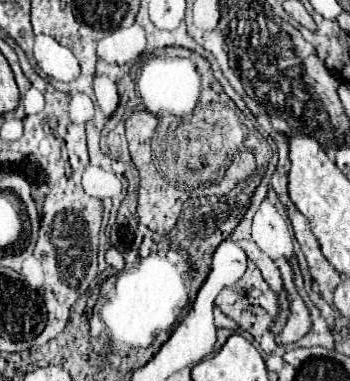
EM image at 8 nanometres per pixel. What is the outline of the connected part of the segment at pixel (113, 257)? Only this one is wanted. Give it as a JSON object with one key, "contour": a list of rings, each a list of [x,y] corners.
{"contour":[[[109,248],[107,252],[105,252],[105,260],[107,260],[107,264],[109,266],[113,266],[115,270],[123,270],[123,266],[125,266],[125,262],[123,262],[123,256],[115,250],[115,248]]]}

